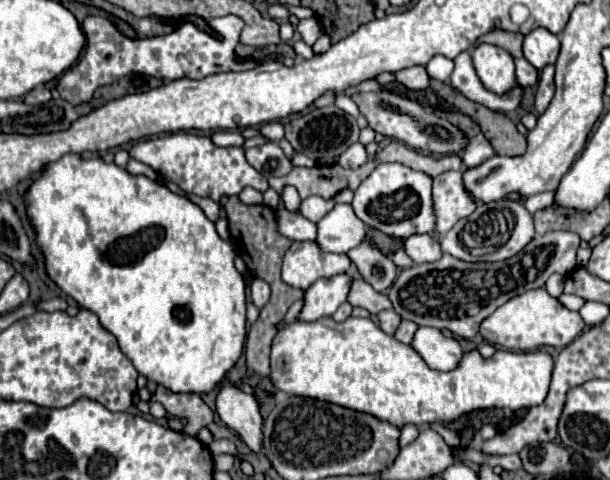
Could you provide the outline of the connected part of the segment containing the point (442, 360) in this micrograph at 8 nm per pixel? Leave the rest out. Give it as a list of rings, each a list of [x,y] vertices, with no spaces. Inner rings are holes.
[[[425,326],[417,330],[411,346],[421,354],[427,366],[443,372],[459,368],[459,362],[465,354],[455,338],[447,338],[437,328],[425,328]]]

